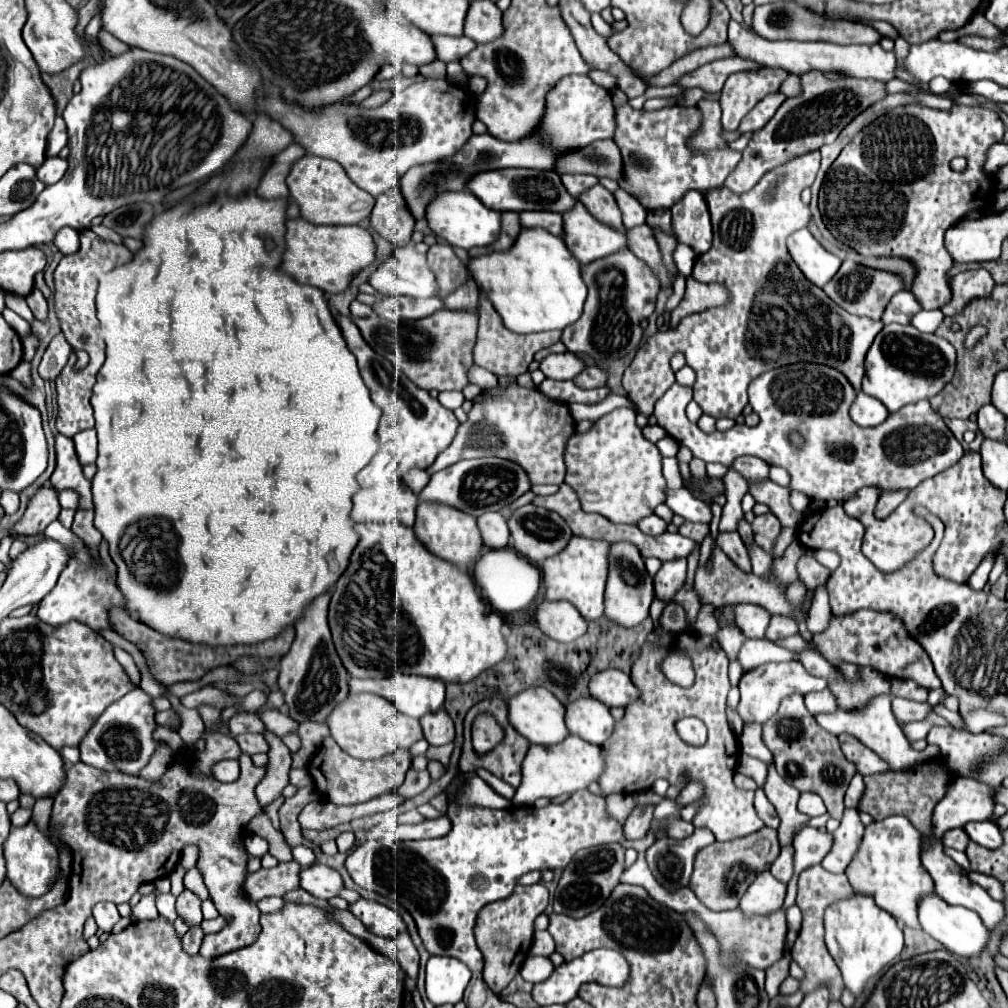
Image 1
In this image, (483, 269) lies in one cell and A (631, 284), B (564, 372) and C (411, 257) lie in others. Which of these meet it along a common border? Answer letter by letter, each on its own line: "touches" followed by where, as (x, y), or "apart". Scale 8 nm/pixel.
A: touches (584, 301)
B: apart
C: apart

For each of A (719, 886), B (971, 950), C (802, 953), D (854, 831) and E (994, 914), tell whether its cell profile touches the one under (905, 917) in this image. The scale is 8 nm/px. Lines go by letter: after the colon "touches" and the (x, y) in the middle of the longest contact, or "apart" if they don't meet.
A: apart
B: touches (918, 908)
C: touches (850, 882)
D: touches (857, 850)
E: touches (926, 870)

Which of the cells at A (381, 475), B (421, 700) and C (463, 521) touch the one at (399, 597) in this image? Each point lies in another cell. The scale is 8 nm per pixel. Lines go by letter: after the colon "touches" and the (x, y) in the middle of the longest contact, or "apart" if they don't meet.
A: touches (385, 523)
B: touches (417, 675)
C: touches (435, 554)

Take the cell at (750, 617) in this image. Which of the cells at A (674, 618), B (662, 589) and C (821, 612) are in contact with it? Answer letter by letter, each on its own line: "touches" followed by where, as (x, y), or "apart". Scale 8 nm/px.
A: apart
B: apart
C: apart

